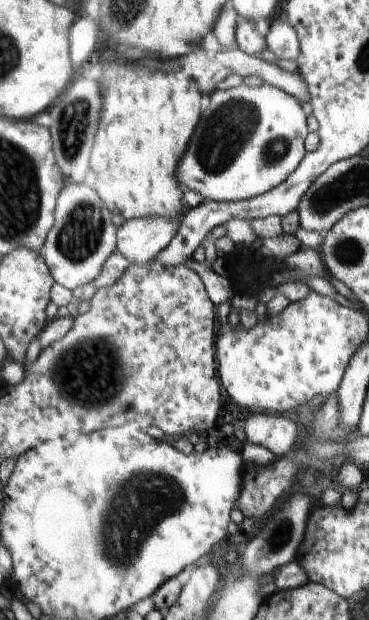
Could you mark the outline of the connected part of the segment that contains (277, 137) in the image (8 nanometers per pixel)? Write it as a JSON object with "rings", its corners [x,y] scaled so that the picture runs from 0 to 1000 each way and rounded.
{"rings":[[[724,132],[694,139],[656,134],[612,145],[583,144],[566,160],[566,173],[545,181],[507,240],[480,261],[477,287],[496,305],[507,302],[542,311],[556,323],[645,326],[751,302],[810,269],[832,247],[824,227],[837,213],[832,187],[810,161]]]}

